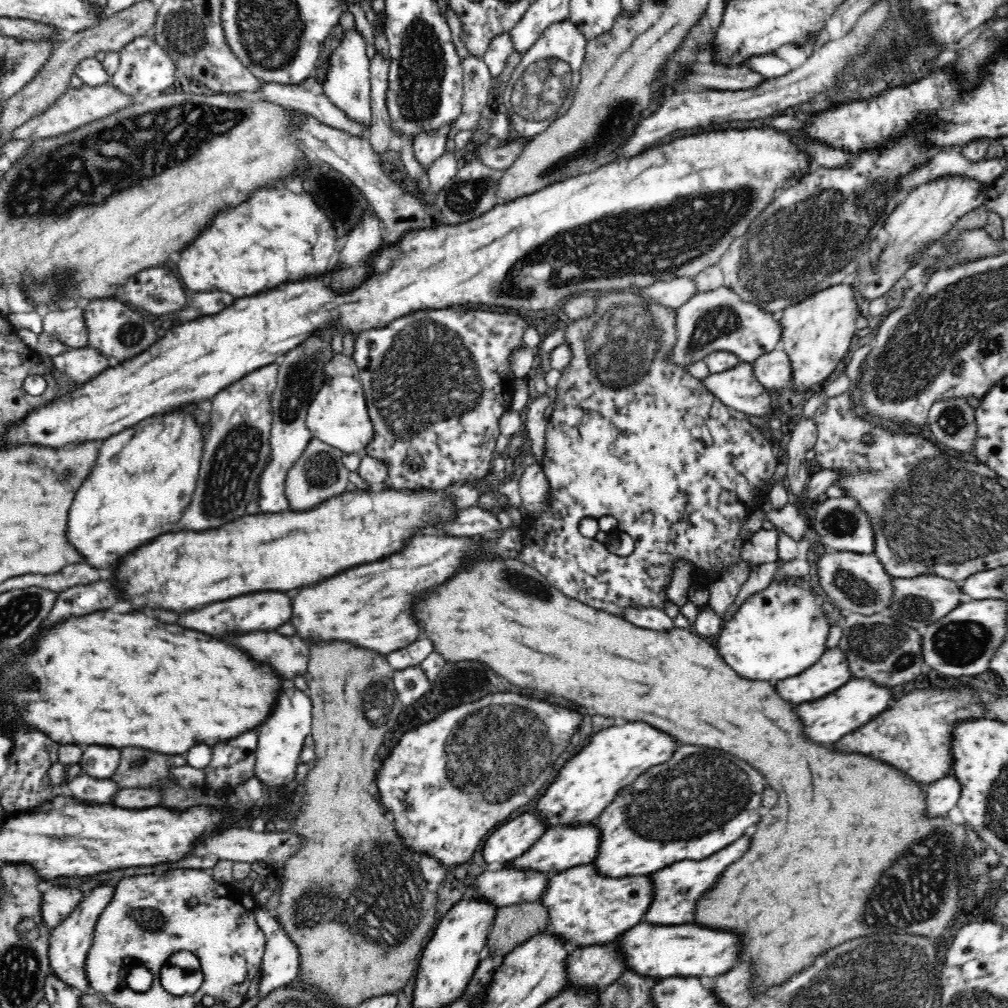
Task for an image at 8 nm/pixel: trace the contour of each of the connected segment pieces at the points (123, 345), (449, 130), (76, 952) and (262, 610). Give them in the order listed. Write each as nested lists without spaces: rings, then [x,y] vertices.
[[[92,299],[82,303],[86,327],[88,327],[89,342],[87,347],[94,348],[116,363],[131,359],[146,351],[156,342],[158,337],[147,322],[138,313],[117,300]]]
[[[442,123],[435,129],[419,130],[414,136],[414,153],[423,168],[428,168],[446,149],[446,141],[455,132],[452,123]]]
[[[108,884],[96,886],[90,892],[90,896],[83,898],[78,906],[57,927],[50,929],[49,965],[52,966],[54,974],[58,975],[60,979],[83,993],[91,991],[85,973],[86,955],[93,941],[98,918],[108,902],[112,900],[112,894],[114,894],[112,886],[108,886]]]
[[[256,592],[238,596],[232,600],[216,602],[202,612],[194,612],[186,618],[178,620],[178,626],[188,630],[198,630],[206,634],[216,634],[222,630],[276,630],[284,624],[292,622],[292,598],[288,598],[284,592]]]

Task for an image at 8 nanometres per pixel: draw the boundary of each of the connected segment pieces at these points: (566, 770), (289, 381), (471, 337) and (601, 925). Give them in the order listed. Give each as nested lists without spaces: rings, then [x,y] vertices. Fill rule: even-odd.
[[[628,722],[622,726],[610,726],[596,732],[590,744],[580,754],[564,764],[556,780],[538,802],[539,814],[549,826],[588,824],[597,820],[614,802],[618,792],[634,784],[652,766],[669,762],[678,751],[680,742],[670,734],[646,724]]]
[[[336,325],[327,328],[316,328],[316,333],[306,338],[302,344],[288,354],[275,360],[277,366],[276,386],[270,395],[273,423],[270,437],[270,461],[264,468],[256,500],[262,513],[281,513],[290,510],[284,494],[286,471],[301,457],[308,442],[313,438],[306,416],[311,401],[314,400],[319,388],[326,382],[326,364],[334,358],[332,349],[334,336],[340,333]]]
[[[458,306],[445,309],[424,309],[406,314],[394,319],[388,326],[363,330],[356,336],[356,350],[353,359],[359,366],[359,377],[363,384],[368,412],[374,423],[374,440],[366,446],[366,454],[382,460],[388,467],[388,479],[384,487],[390,489],[428,487],[432,489],[446,489],[458,480],[468,483],[480,482],[488,474],[494,454],[494,441],[500,432],[500,418],[504,412],[511,409],[512,393],[515,376],[510,369],[510,356],[520,349],[526,348],[523,342],[524,332],[529,327],[519,315],[510,313],[496,313],[478,308],[459,309]]]
[[[596,863],[579,864],[550,876],[548,888],[542,894],[542,903],[548,907],[549,922],[546,931],[564,937],[575,948],[591,944],[607,943],[620,937],[626,930],[644,921],[644,916],[654,902],[656,886],[650,875],[612,877],[604,875]]]

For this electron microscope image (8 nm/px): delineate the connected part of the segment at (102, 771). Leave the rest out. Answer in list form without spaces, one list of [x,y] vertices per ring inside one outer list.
[[[88,746],[78,762],[82,774],[96,780],[106,780],[114,776],[120,764],[120,750],[116,748],[102,748],[102,746]]]

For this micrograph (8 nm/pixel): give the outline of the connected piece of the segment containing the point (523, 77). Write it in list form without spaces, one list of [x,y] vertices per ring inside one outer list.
[[[562,19],[543,30],[532,48],[522,56],[511,78],[500,90],[497,105],[508,113],[517,138],[540,134],[570,108],[588,41],[572,19]]]

